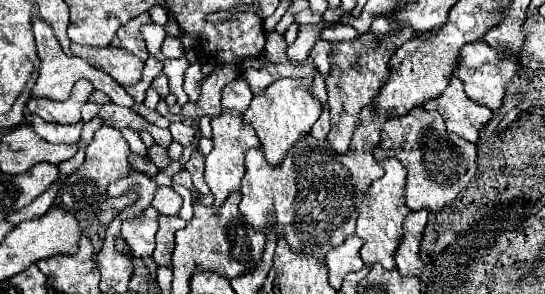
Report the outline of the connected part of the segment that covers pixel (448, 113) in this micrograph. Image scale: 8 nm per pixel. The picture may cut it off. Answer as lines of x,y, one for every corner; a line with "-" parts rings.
450,77
450,85
434,99
426,101
426,109
434,109
442,113
446,129
464,137
470,143
478,141
480,129
490,121
492,111
486,105
478,105
470,101
464,93
462,81
458,77

